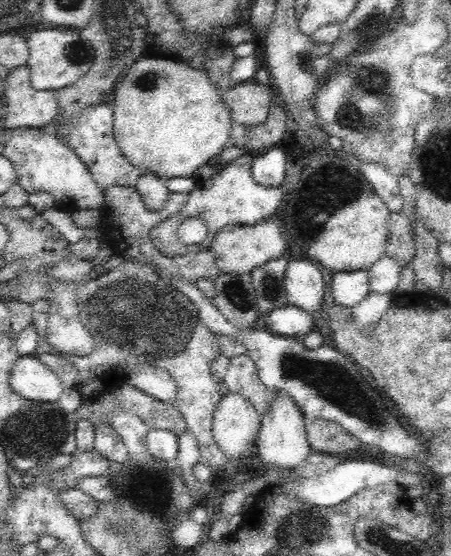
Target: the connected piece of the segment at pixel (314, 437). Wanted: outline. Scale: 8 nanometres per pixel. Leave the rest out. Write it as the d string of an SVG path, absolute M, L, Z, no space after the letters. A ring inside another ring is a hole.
M316 419L306 427L311 451L316 453L346 453L360 449L360 441L348 434L338 423L330 419Z

